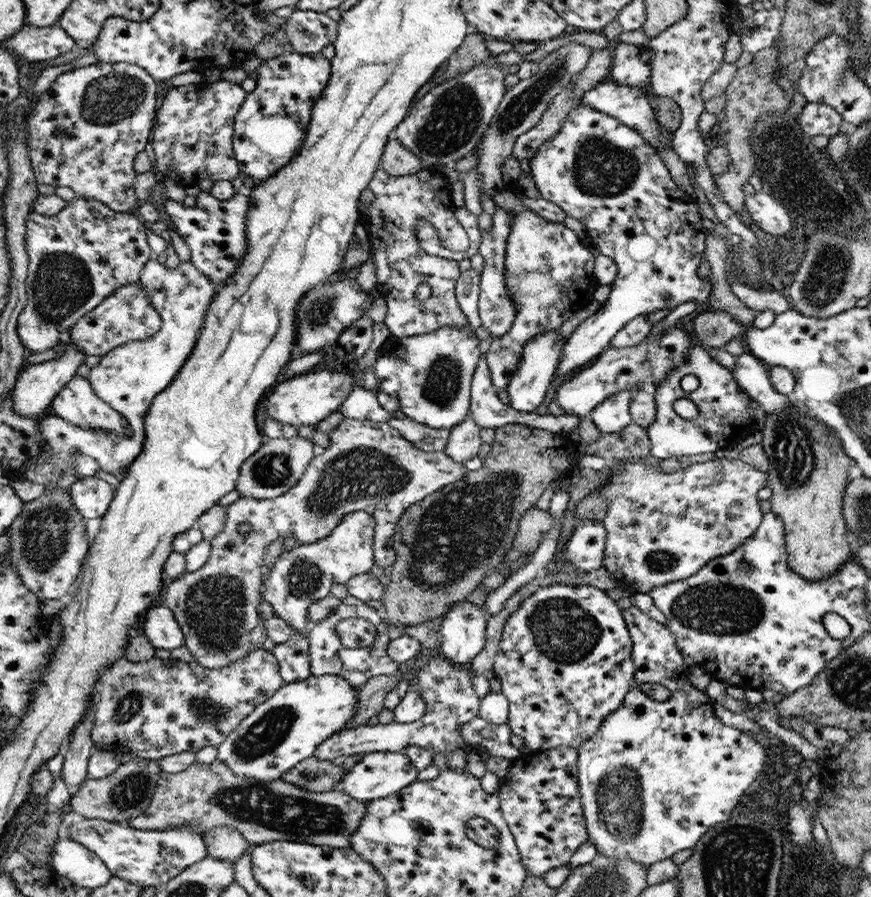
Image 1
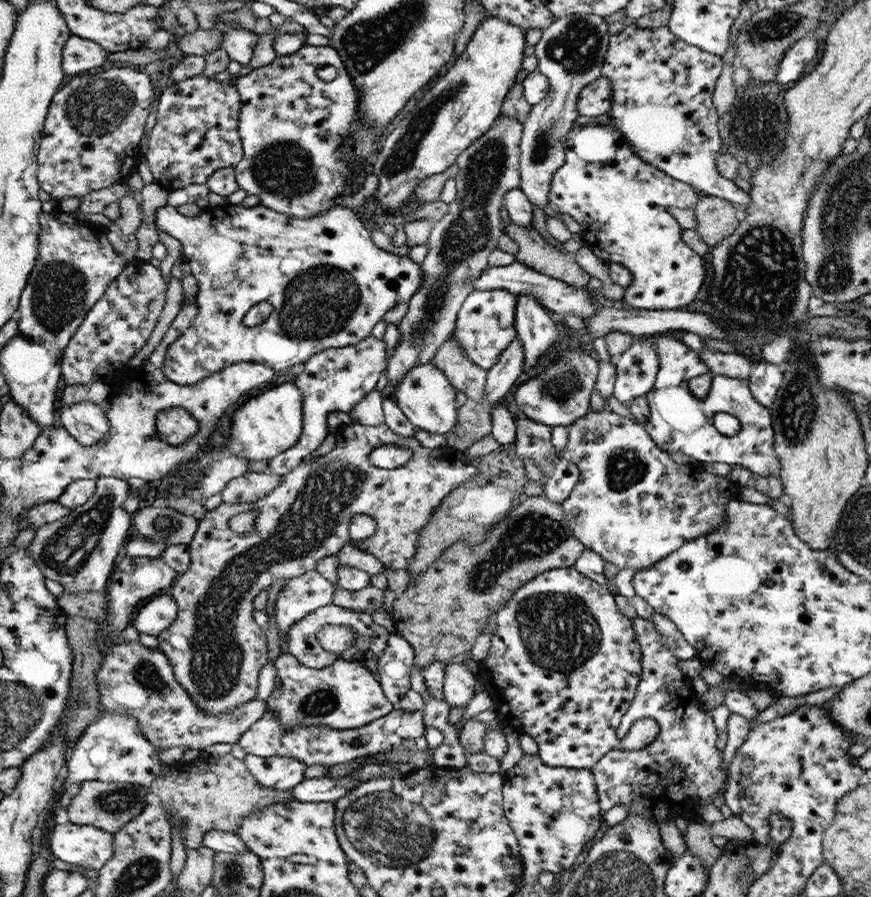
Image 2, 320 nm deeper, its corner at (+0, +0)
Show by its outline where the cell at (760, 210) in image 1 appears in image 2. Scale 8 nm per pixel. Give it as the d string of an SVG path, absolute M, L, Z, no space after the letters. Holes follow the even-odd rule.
M633 24L609 36L601 76L611 79L614 90L611 127L624 135L640 158L659 167L672 178L687 182L697 192L746 207L752 202L751 196L718 171L717 159L723 143L722 136L718 136L719 113L714 104L714 95L722 73L723 62L719 55L709 54L699 46L684 42L668 25L648 28Z

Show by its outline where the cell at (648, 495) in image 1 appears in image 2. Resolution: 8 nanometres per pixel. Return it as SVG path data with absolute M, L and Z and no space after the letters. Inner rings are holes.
M589 410L586 416L567 426L569 439L559 452L560 458L574 462L580 476L574 490L563 502L574 537L585 549L595 551L603 560L621 570L642 572L658 565L666 557L684 545L700 537L707 537L727 524L726 506L731 500L740 500L740 485L728 476L694 472L688 465L682 466L670 458L648 434L643 424L634 422L610 410Z

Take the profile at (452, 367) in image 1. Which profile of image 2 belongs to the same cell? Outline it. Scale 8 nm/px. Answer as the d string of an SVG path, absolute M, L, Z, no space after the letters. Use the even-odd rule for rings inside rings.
M432 362L415 366L406 373L401 384L396 386L390 396L403 409L403 413L420 430L432 434L450 432L457 421L458 405L456 403L456 387L454 383Z

